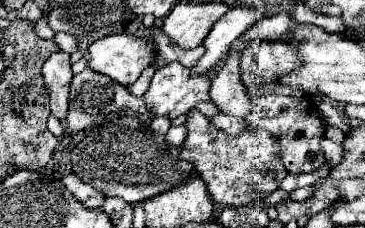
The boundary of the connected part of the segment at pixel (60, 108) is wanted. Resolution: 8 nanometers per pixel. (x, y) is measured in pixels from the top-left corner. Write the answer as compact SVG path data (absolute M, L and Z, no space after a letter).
M54 52L44 62L42 74L50 92L50 110L56 118L64 118L68 110L68 88L72 80L70 56L66 52Z

